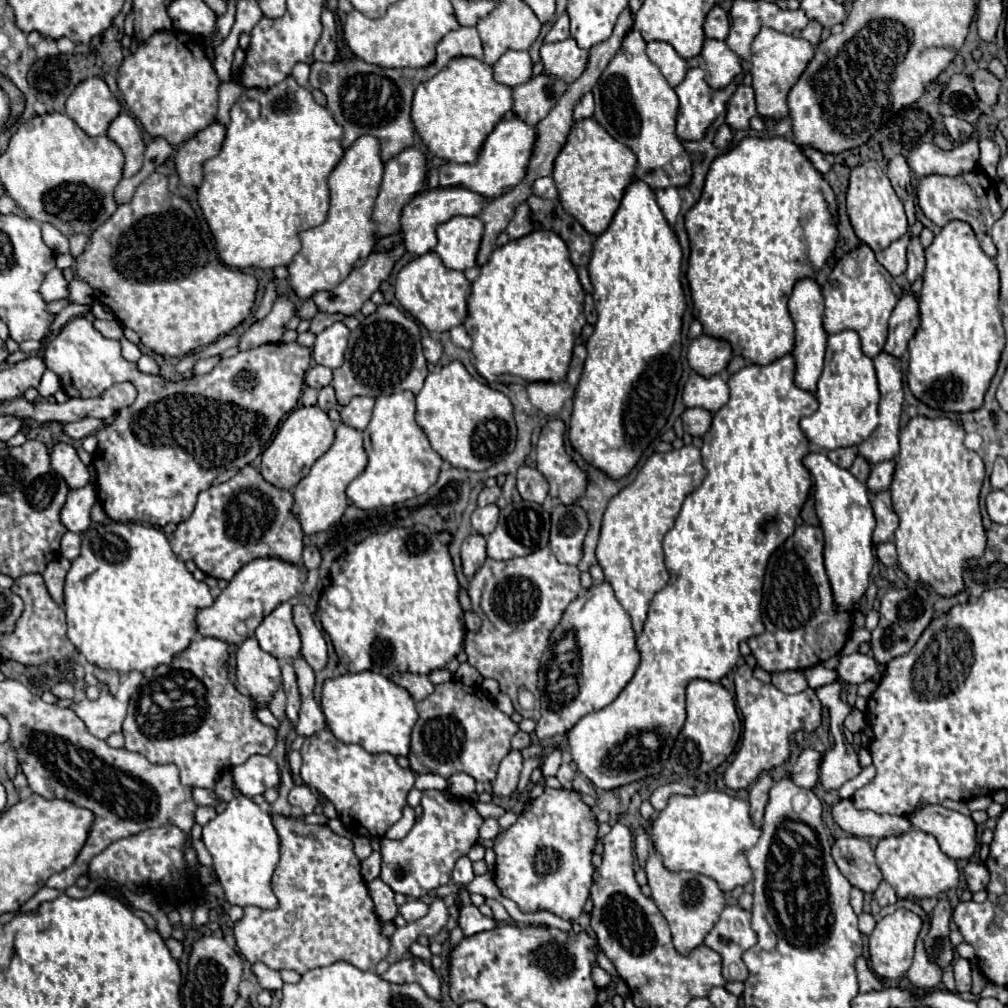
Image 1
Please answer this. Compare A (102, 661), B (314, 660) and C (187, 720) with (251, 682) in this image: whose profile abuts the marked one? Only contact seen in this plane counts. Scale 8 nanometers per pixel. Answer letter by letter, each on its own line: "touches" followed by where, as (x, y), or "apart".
A: apart
B: apart
C: touches (241, 691)

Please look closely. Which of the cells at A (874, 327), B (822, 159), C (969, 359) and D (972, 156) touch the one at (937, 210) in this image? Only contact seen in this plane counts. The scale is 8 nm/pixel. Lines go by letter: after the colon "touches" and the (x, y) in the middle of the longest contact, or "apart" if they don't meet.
A: apart
B: apart
C: touches (974, 233)
D: touches (949, 175)

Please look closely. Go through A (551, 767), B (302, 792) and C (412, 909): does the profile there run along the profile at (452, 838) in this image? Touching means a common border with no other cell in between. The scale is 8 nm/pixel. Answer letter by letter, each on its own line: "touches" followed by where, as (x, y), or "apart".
A: apart
B: apart
C: touches (416, 898)

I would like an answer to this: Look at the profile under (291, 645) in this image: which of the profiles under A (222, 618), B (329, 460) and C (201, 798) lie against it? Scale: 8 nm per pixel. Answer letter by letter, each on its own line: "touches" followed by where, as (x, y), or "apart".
A: touches (270, 613)
B: apart
C: apart

